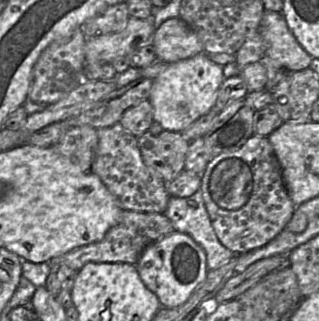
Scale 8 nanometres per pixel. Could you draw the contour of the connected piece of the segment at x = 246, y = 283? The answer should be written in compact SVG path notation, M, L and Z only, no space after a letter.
M273 255L248 266L244 271L230 277L215 295L216 303L236 299L255 285L262 277L286 265L286 255Z

